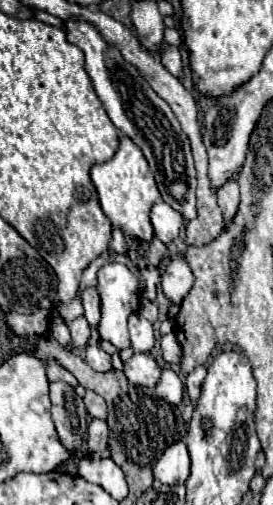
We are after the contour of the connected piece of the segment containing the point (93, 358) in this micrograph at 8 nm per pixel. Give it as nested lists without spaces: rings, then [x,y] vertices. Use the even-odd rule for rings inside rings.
[[[87,345],[85,361],[95,371],[111,371],[111,355],[105,353],[99,345]]]

